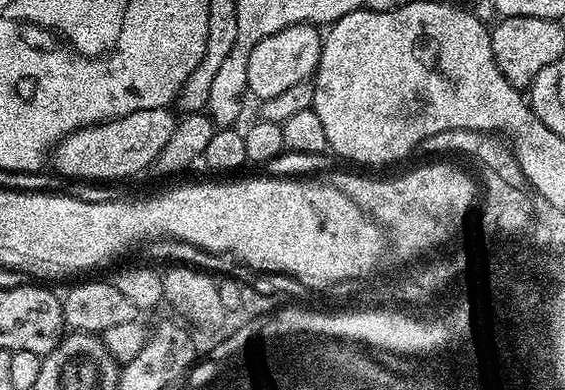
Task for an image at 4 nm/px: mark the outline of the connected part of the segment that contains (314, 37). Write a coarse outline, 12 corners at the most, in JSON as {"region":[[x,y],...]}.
{"region":[[308,22],[262,36],[248,93],[274,98],[317,72],[322,31]]}

